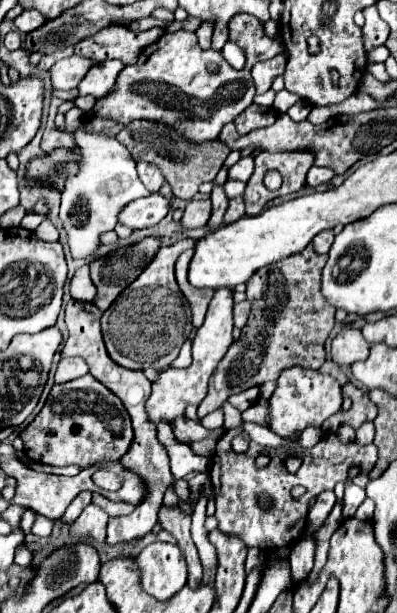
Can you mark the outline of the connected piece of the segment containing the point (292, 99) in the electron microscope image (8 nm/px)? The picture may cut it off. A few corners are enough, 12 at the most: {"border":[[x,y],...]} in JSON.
{"border":[[289,90],[277,92],[273,108],[287,112],[301,98]]}

